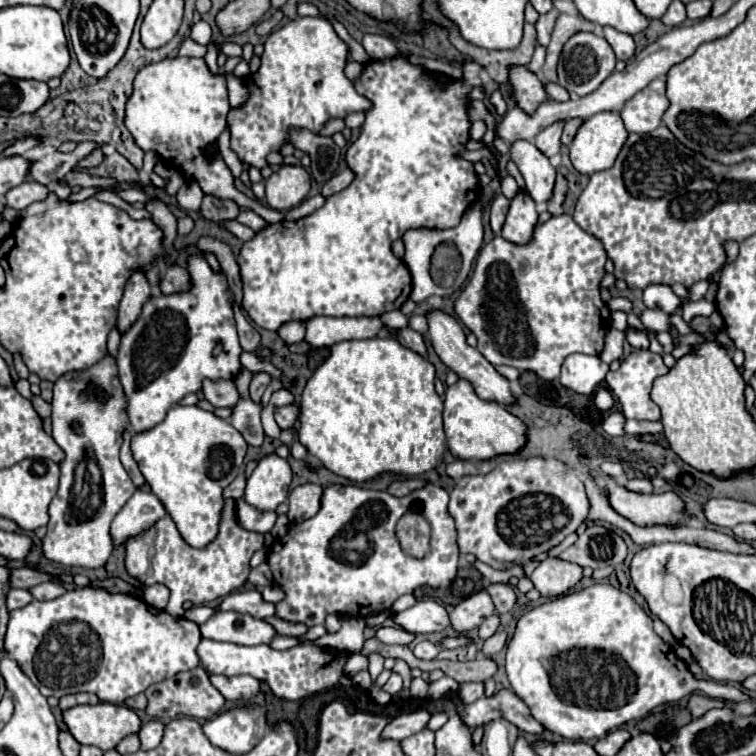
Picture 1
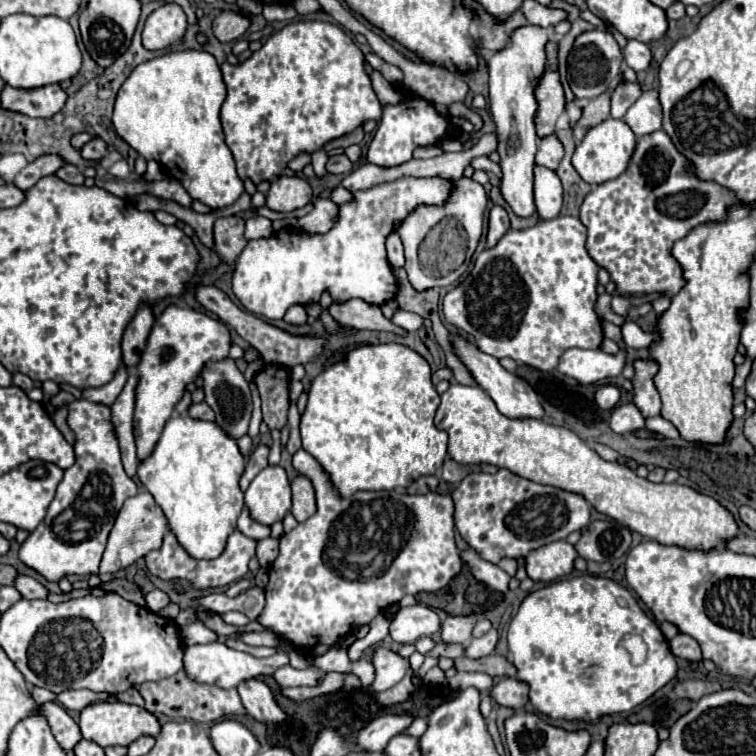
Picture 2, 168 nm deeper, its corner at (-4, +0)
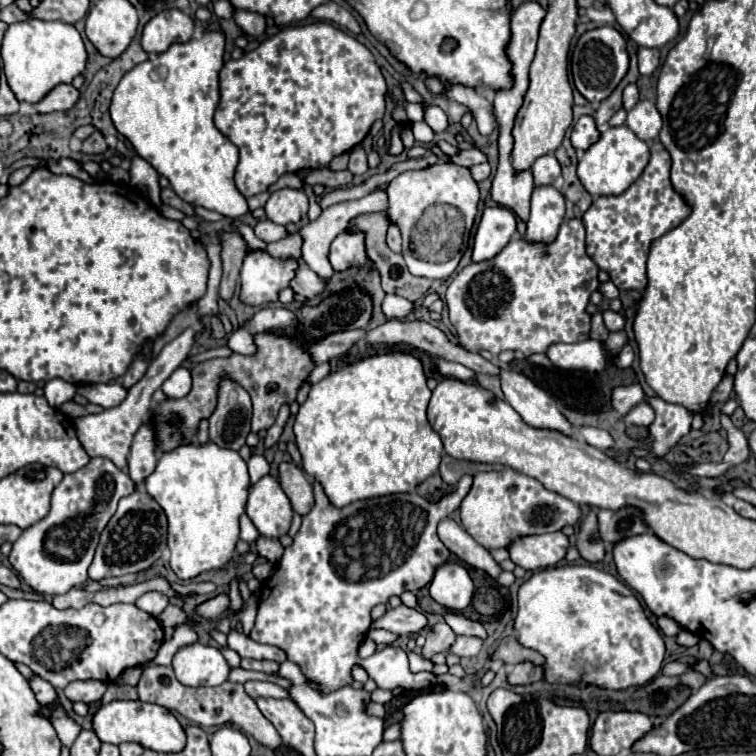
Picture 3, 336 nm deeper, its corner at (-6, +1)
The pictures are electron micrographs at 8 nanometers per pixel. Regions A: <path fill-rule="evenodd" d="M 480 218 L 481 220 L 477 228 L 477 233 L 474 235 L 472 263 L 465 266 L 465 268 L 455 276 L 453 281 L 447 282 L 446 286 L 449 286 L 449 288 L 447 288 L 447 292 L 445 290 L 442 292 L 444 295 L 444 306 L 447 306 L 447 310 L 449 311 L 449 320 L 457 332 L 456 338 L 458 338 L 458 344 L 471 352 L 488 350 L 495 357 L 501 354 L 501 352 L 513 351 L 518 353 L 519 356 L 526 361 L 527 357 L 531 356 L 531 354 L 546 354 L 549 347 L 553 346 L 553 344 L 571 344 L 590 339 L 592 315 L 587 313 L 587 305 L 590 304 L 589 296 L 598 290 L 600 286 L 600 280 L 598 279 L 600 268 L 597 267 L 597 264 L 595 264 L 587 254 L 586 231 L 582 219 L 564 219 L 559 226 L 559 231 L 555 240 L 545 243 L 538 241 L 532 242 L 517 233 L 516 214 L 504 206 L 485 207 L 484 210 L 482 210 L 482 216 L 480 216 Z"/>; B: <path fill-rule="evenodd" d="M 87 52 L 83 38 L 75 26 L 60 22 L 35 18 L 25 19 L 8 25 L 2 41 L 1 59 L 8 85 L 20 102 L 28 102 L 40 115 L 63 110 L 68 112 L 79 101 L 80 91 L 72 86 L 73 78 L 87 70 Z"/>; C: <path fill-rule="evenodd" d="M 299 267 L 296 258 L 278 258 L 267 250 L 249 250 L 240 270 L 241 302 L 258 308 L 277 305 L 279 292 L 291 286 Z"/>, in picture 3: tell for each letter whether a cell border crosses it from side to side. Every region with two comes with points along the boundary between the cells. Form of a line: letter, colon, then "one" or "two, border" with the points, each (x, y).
A: two, border (516, 232), (493, 256), (488, 259), (472, 262)
B: two, border (71, 84), (66, 82), (57, 83), (40, 99), (31, 104)
C: one

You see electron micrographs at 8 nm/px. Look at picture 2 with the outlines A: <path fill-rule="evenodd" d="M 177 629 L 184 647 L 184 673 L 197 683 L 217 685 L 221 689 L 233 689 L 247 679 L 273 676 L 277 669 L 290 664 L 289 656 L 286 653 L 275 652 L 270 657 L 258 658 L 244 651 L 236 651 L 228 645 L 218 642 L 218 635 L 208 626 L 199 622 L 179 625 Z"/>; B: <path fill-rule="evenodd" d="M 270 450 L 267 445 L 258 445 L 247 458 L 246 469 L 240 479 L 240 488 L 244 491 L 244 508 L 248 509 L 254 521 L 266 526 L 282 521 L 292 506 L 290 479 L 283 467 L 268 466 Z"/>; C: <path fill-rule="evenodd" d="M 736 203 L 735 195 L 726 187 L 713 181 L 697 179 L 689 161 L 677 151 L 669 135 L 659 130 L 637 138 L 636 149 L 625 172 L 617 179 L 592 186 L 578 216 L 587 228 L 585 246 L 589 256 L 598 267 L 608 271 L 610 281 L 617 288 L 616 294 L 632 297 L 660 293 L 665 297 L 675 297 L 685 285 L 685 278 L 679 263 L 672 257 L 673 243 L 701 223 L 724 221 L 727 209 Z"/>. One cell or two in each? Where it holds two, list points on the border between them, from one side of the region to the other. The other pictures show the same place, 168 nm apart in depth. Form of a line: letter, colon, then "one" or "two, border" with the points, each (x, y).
A: two, border (216, 641), (192, 644), (184, 648)
B: two, border (268, 466), (265, 466), (250, 481), (244, 491)
C: one

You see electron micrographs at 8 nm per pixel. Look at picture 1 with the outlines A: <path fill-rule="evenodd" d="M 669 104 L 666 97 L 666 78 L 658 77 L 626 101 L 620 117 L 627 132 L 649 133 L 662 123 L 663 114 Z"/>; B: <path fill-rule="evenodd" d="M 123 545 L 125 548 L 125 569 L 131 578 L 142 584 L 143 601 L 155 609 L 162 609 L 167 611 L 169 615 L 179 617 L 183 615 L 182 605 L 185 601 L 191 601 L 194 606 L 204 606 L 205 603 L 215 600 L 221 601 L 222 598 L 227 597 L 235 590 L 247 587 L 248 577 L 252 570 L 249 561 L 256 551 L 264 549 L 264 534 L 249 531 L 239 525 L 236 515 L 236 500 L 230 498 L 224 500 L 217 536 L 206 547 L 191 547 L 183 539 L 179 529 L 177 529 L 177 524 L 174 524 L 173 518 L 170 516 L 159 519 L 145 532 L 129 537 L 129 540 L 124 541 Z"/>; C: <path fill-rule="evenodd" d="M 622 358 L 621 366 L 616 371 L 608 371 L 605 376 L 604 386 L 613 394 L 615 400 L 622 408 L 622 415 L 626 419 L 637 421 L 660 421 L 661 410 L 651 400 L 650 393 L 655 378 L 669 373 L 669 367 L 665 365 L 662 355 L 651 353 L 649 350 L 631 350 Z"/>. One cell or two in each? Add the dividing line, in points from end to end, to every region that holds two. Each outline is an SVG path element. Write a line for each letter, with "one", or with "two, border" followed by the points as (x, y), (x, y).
A: one
B: two, border (143, 587), (159, 582), (168, 588), (169, 600), (164, 610)
C: one

